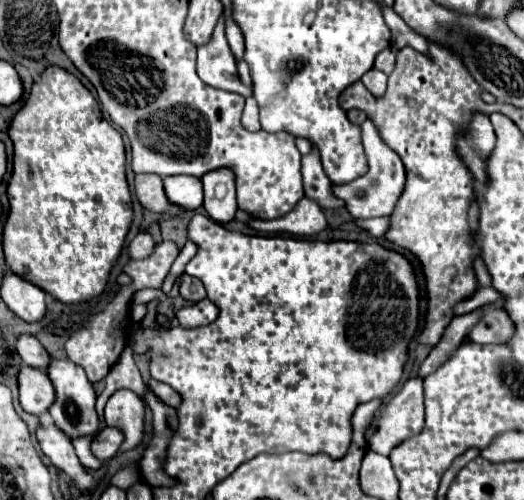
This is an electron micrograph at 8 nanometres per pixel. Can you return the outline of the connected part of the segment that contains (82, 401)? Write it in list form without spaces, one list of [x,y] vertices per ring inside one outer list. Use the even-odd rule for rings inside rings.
[[[51,359],[49,367],[45,369],[53,389],[55,389],[55,401],[49,407],[49,415],[53,417],[53,423],[63,429],[67,437],[81,437],[81,435],[93,435],[97,431],[97,411],[95,411],[95,391],[93,385],[87,381],[83,367],[75,365],[69,359]]]

